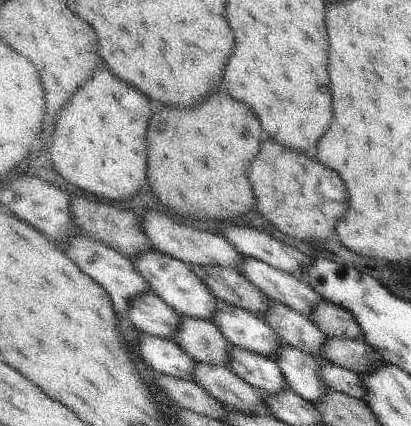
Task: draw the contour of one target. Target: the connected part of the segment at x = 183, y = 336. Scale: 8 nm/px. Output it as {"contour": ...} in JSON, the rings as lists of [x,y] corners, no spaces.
{"contour":[[[182,314],[181,323],[175,332],[176,341],[194,360],[198,363],[208,363],[213,365],[226,365],[230,360],[230,351],[234,346],[228,342],[220,327],[212,320],[196,318]]]}

